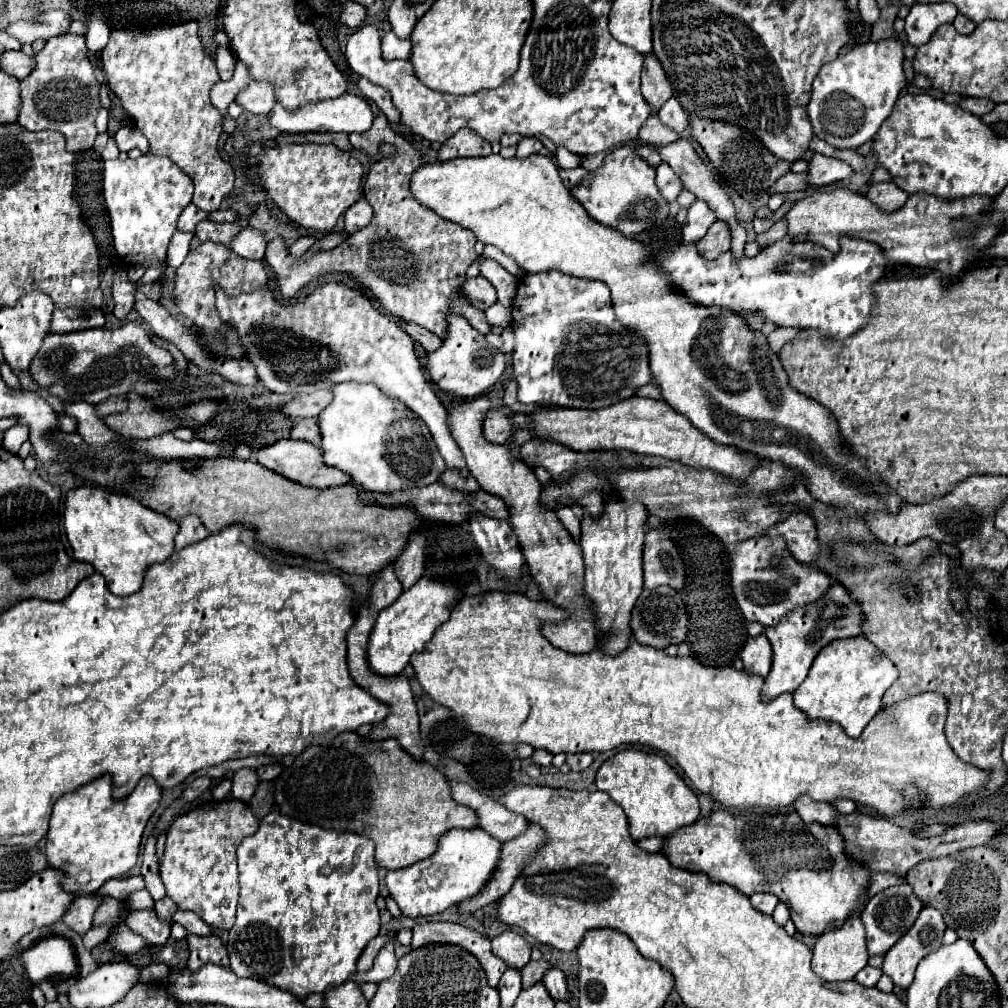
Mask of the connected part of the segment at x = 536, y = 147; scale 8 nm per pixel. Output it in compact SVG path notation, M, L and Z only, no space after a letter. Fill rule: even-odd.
M523 138L519 144L517 144L517 156L519 158L527 158L531 154L539 154L543 150L543 144L537 140L537 138Z

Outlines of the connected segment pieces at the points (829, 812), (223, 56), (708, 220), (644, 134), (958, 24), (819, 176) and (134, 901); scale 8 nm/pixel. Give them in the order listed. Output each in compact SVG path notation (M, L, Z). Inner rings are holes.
M801 796L801 800L795 800L795 812L801 816L803 822L819 822L823 826L831 826L835 822L837 810L829 802L815 802L809 796Z
M219 46L215 52L215 62L217 62L217 70L221 74L221 80L229 80L233 76L235 70L235 56L227 46Z
M695 200L689 206L689 214L683 222L683 240L685 242L697 242L705 236L709 226L717 220L715 212L705 204L705 200Z
M649 116L643 128L639 130L639 140L645 140L651 146L663 146L669 142L675 142L679 138L677 132L671 132L671 128L663 126L657 116Z
M957 14L953 26L955 26L955 30L957 30L959 34L971 34L971 32L975 30L975 24L973 24L971 20L967 20L963 14Z
M819 152L813 154L809 160L809 170L807 170L807 184L811 186L827 186L837 180L847 180L851 176L851 166L843 160L823 156Z
M143 888L143 890L133 892L133 894L127 898L127 904L129 904L131 910L141 910L141 908L153 908L155 900L153 900L151 894Z

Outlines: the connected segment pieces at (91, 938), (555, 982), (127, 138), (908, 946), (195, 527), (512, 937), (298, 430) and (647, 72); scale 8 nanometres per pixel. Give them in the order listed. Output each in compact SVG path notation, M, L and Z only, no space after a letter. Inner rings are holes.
M93 926L85 936L83 936L83 942L87 948L95 948L97 944L105 942L109 938L109 932L111 932L111 926Z
M559 968L549 970L549 972L545 974L545 978L543 978L543 984L547 986L549 994L551 994L555 1000L567 1000L567 1002L569 1002L571 992L569 992L569 988L567 988L567 978L565 978L565 974L563 974Z
M133 124L123 126L123 128L115 134L115 142L117 142L117 146L119 146L121 152L129 152L131 148L139 148L143 154L149 153L147 138L145 138Z
M925 906L913 924L913 928L887 952L883 960L883 974L887 974L895 986L907 988L915 976L917 964L941 946L943 932L947 930L943 916L937 908Z
M187 516L179 522L179 532L177 532L177 538L175 538L175 550L181 550L189 544L195 544L203 538L207 538L211 532L203 526L203 522L197 518L197 516Z
M503 932L491 942L495 956L509 964L509 968L515 966L515 970L521 970L531 960L531 944L515 932Z
M295 420L293 428L291 428L291 438L305 440L305 442L311 442L315 446L321 446L317 420Z
M655 54L645 56L643 74L641 74L641 94L651 106L651 112L659 112L659 108L673 96L671 84Z

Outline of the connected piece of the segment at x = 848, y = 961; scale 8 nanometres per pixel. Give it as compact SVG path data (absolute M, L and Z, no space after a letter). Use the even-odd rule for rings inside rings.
M851 914L841 928L825 932L817 938L813 948L813 972L827 982L843 982L853 980L855 974L867 964L867 946L865 946L865 928L859 914Z

